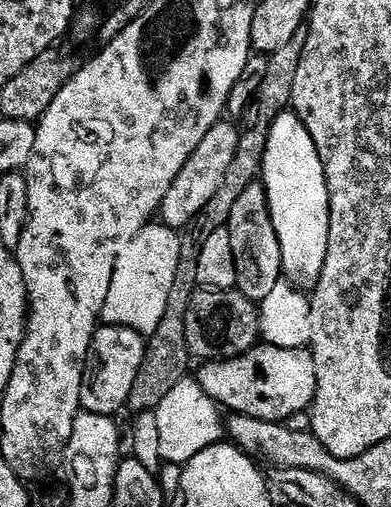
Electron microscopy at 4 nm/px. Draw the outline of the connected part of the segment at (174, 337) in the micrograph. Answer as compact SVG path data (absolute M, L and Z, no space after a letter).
M305 31L296 34L288 46L269 53L270 65L268 74L264 74L264 82L260 82L260 90L254 95L254 103L249 104L240 117L237 125L238 145L236 146L236 158L232 158L232 166L228 166L228 174L224 174L224 182L220 182L220 190L208 201L208 206L200 210L200 214L189 228L181 233L182 245L180 246L180 262L176 266L176 278L172 282L172 290L168 294L168 306L164 310L164 318L160 318L160 326L149 333L146 346L144 366L140 366L140 374L136 374L136 386L132 386L130 403L131 413L153 412L164 402L176 382L187 379L186 372L192 365L192 357L188 350L188 338L186 337L186 319L188 318L188 306L192 302L195 292L199 291L196 269L200 263L200 249L204 241L209 238L217 228L225 228L228 218L232 214L232 205L261 177L262 163L264 162L264 150L268 146L268 134L272 130L272 122L284 111L291 107L292 86L296 82L296 70L300 66L300 58L304 54Z

